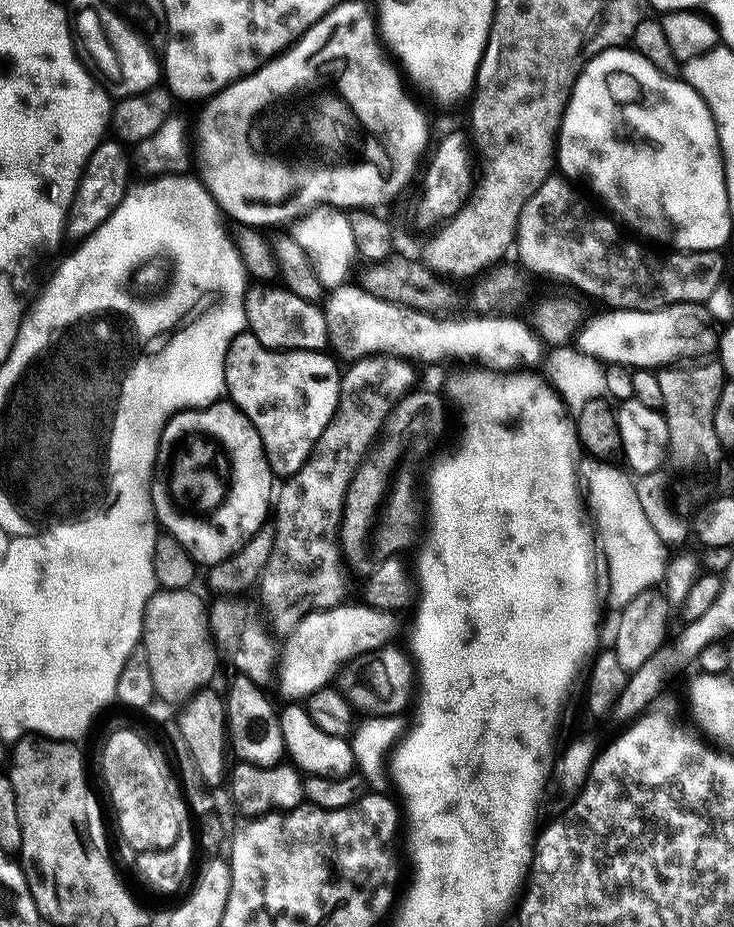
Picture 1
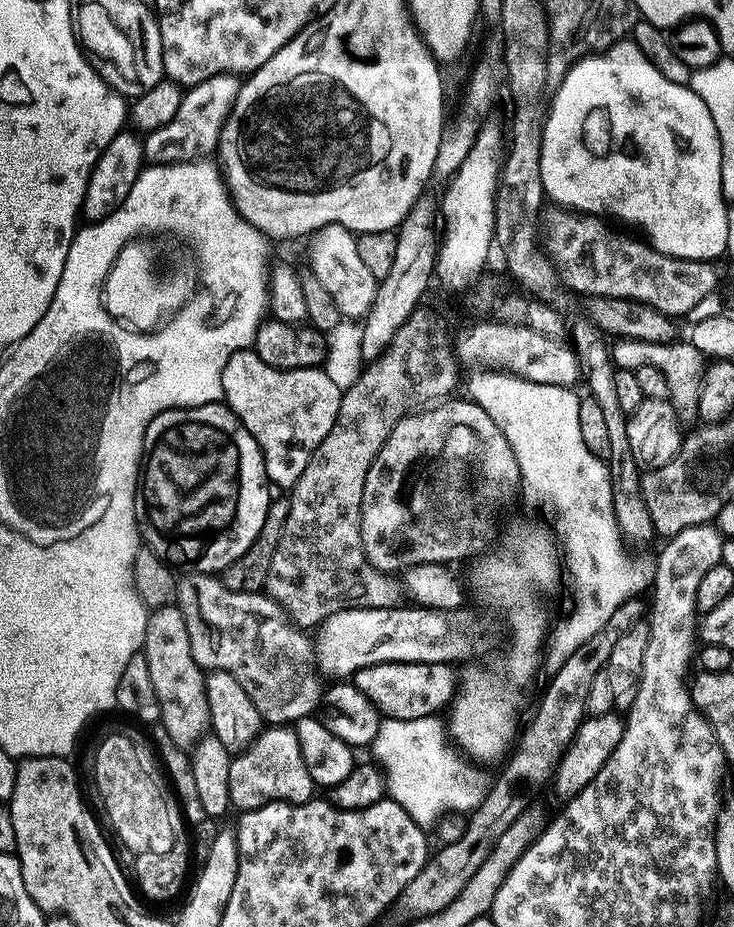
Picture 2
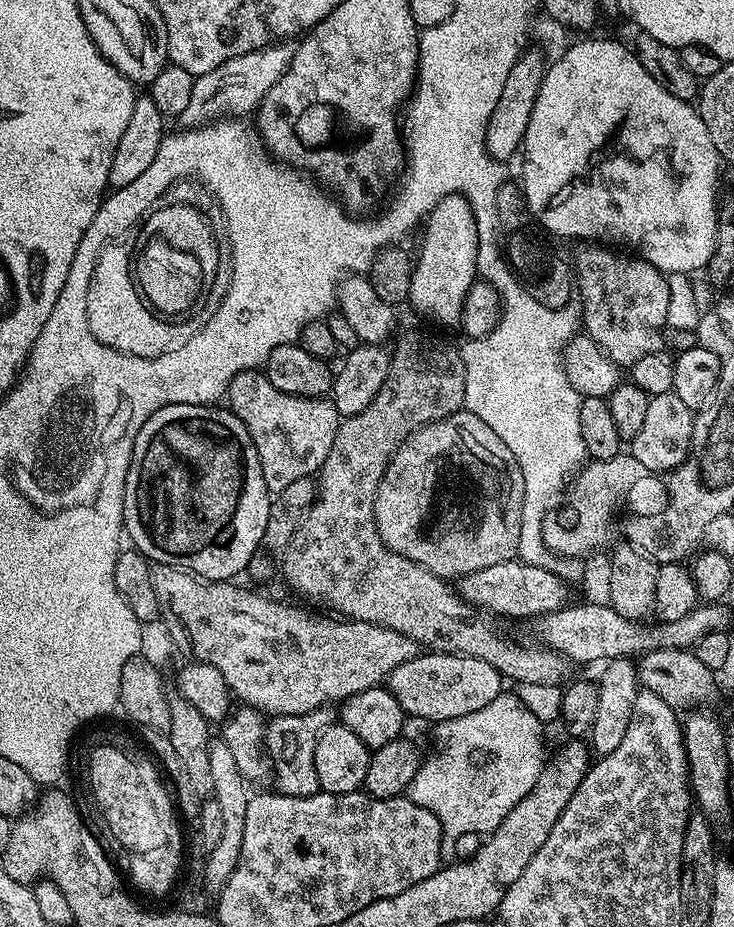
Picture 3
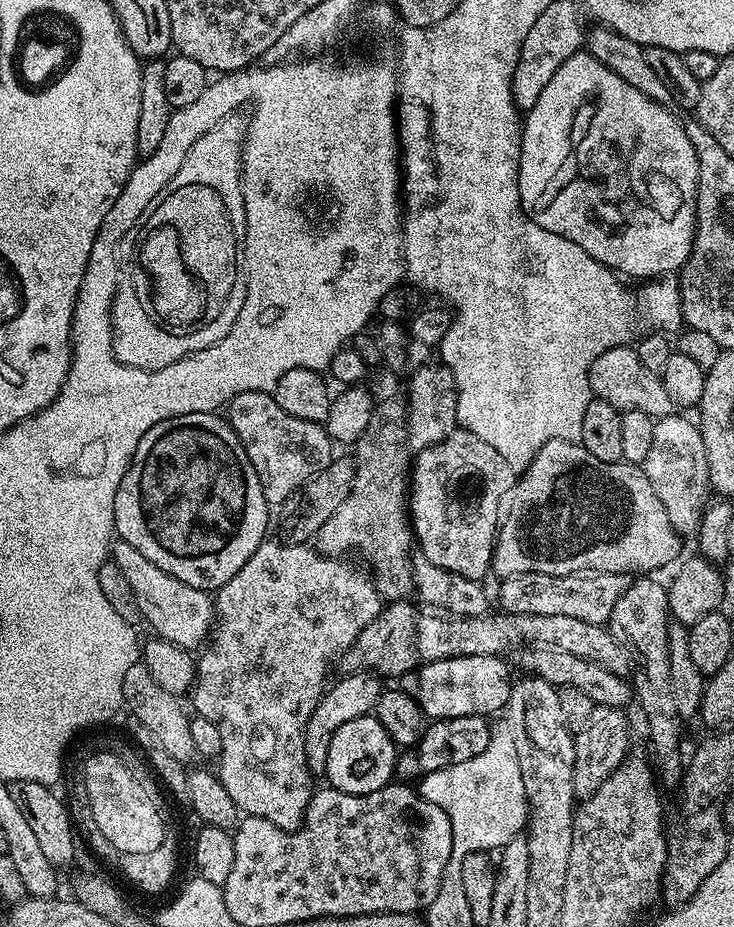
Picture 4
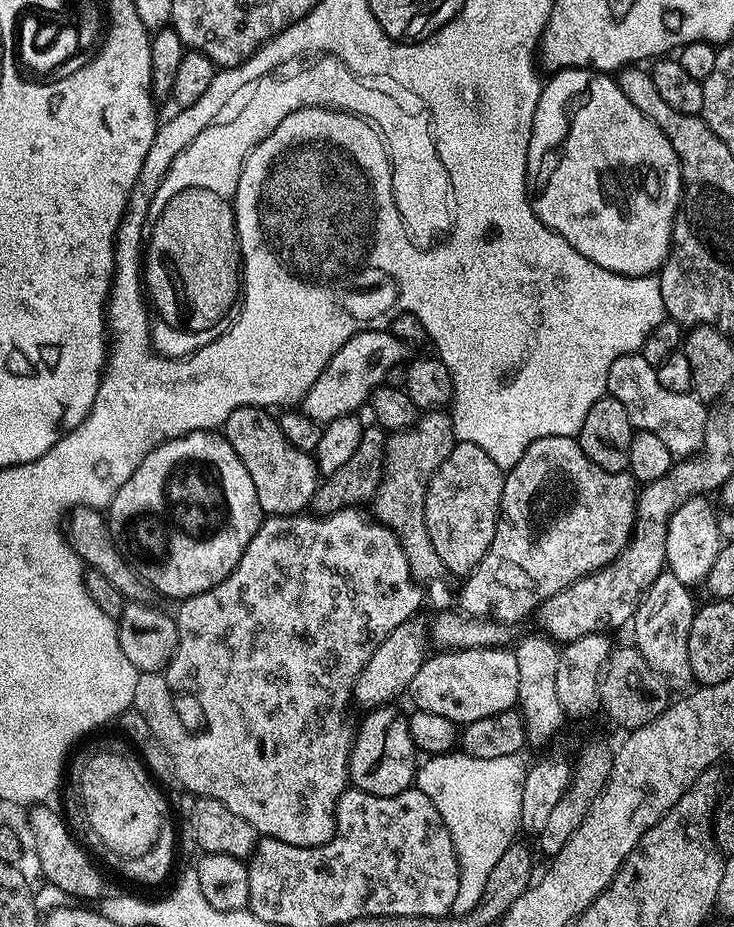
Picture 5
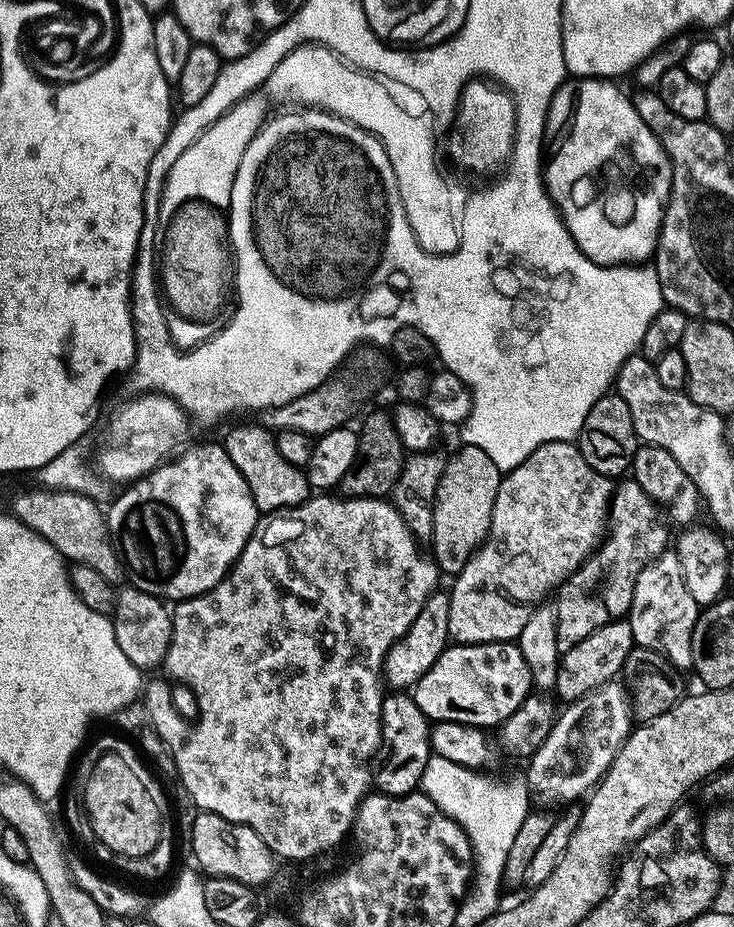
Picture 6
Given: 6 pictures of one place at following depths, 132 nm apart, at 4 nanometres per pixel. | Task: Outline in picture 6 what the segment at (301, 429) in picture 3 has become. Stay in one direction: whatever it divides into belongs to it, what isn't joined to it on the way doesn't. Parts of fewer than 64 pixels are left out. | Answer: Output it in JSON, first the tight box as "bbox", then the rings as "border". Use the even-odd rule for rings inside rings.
{"bbox":[222,426,310,514],"border":[[[259,426],[236,428],[222,437],[222,443],[230,462],[242,474],[257,509],[261,513],[271,514],[285,508],[294,508],[309,499],[310,489],[305,473],[293,464],[286,462],[278,454],[276,442],[271,431]]]}

